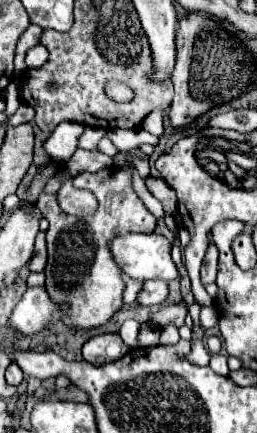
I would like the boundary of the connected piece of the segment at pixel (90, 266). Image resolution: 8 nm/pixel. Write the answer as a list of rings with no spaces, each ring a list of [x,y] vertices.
[[[107,167],[97,173],[81,173],[73,179],[73,185],[79,189],[87,189],[97,197],[99,205],[95,215],[69,219],[59,209],[57,195],[41,193],[41,197],[37,199],[37,207],[49,221],[49,259],[45,267],[45,289],[53,303],[69,305],[69,309],[65,311],[69,327],[77,331],[89,331],[105,325],[123,307],[121,295],[125,283],[121,273],[117,273],[117,265],[113,265],[107,253],[107,241],[111,241],[115,235],[153,233],[157,227],[157,219],[131,189],[131,171],[127,169]]]

